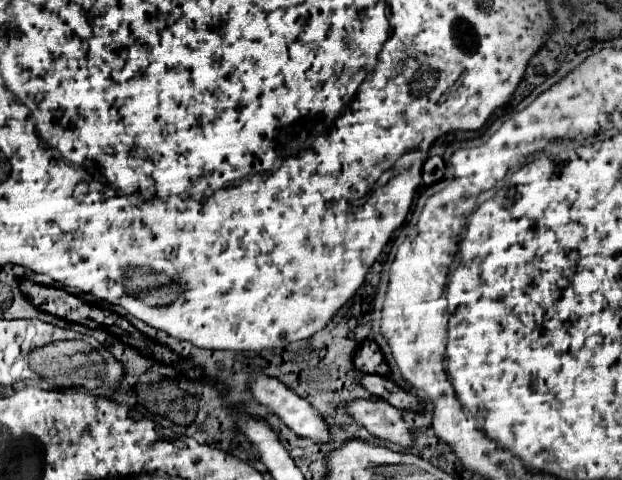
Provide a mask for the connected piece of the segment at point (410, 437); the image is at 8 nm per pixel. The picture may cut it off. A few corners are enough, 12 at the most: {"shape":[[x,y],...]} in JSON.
{"shape":[[386,400],[348,404],[376,438],[410,448],[414,430]]}

